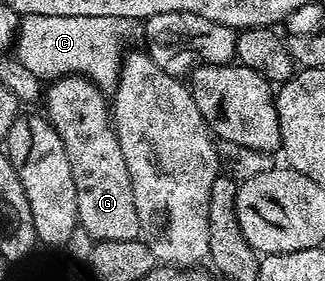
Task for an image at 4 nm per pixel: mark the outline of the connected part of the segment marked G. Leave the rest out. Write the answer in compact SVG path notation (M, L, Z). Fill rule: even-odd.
M63 75L45 88L45 118L60 133L76 181L78 222L97 241L128 241L139 238L140 219L133 201L132 180L121 152L112 122L112 107L107 92L83 75Z

